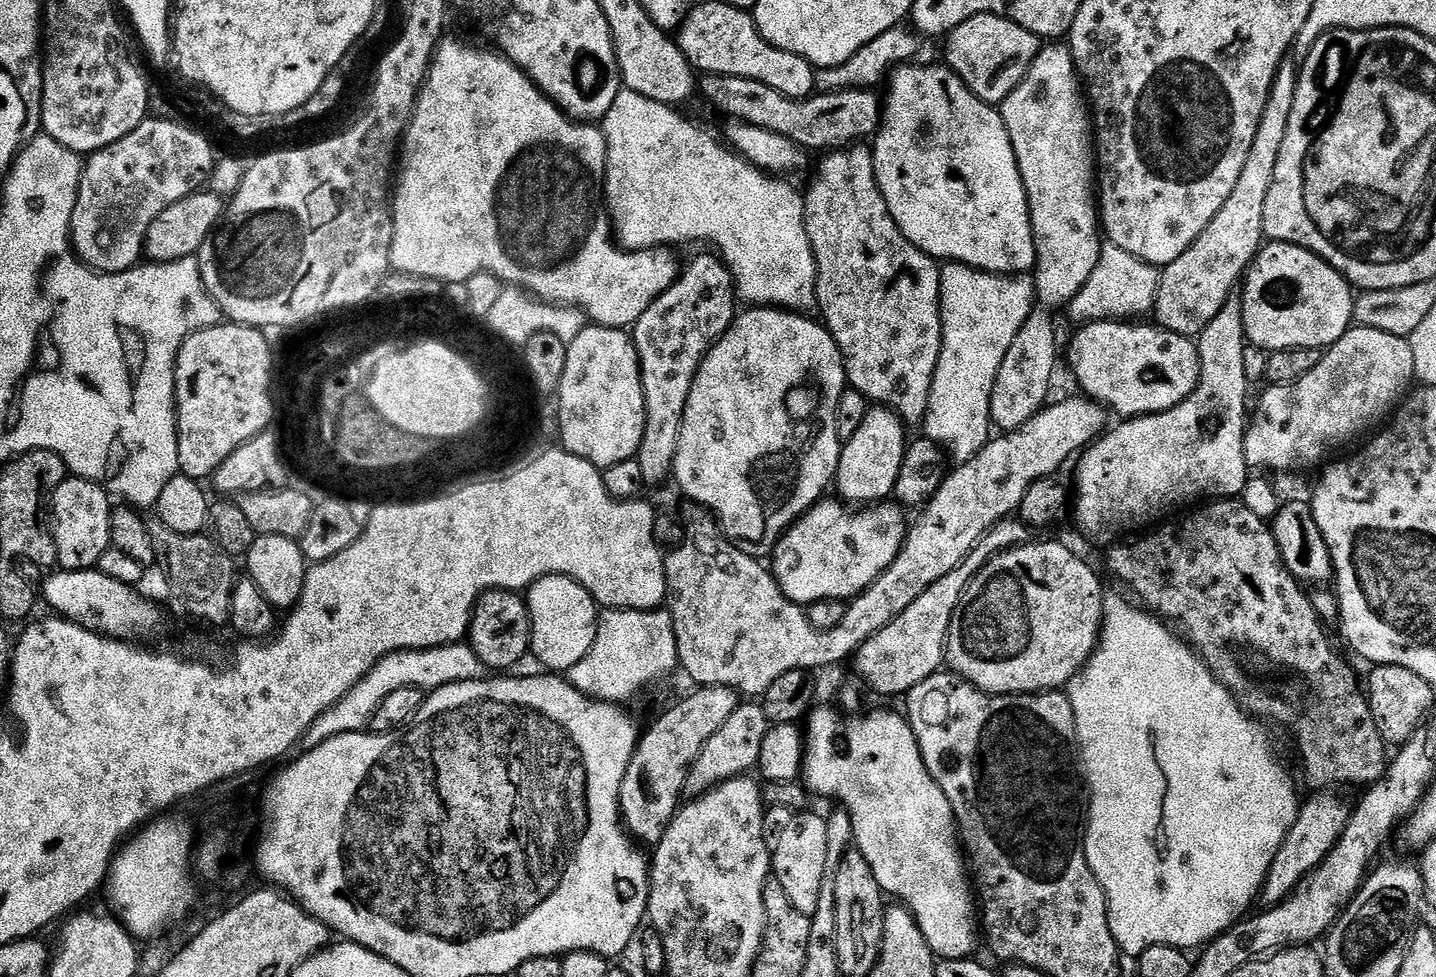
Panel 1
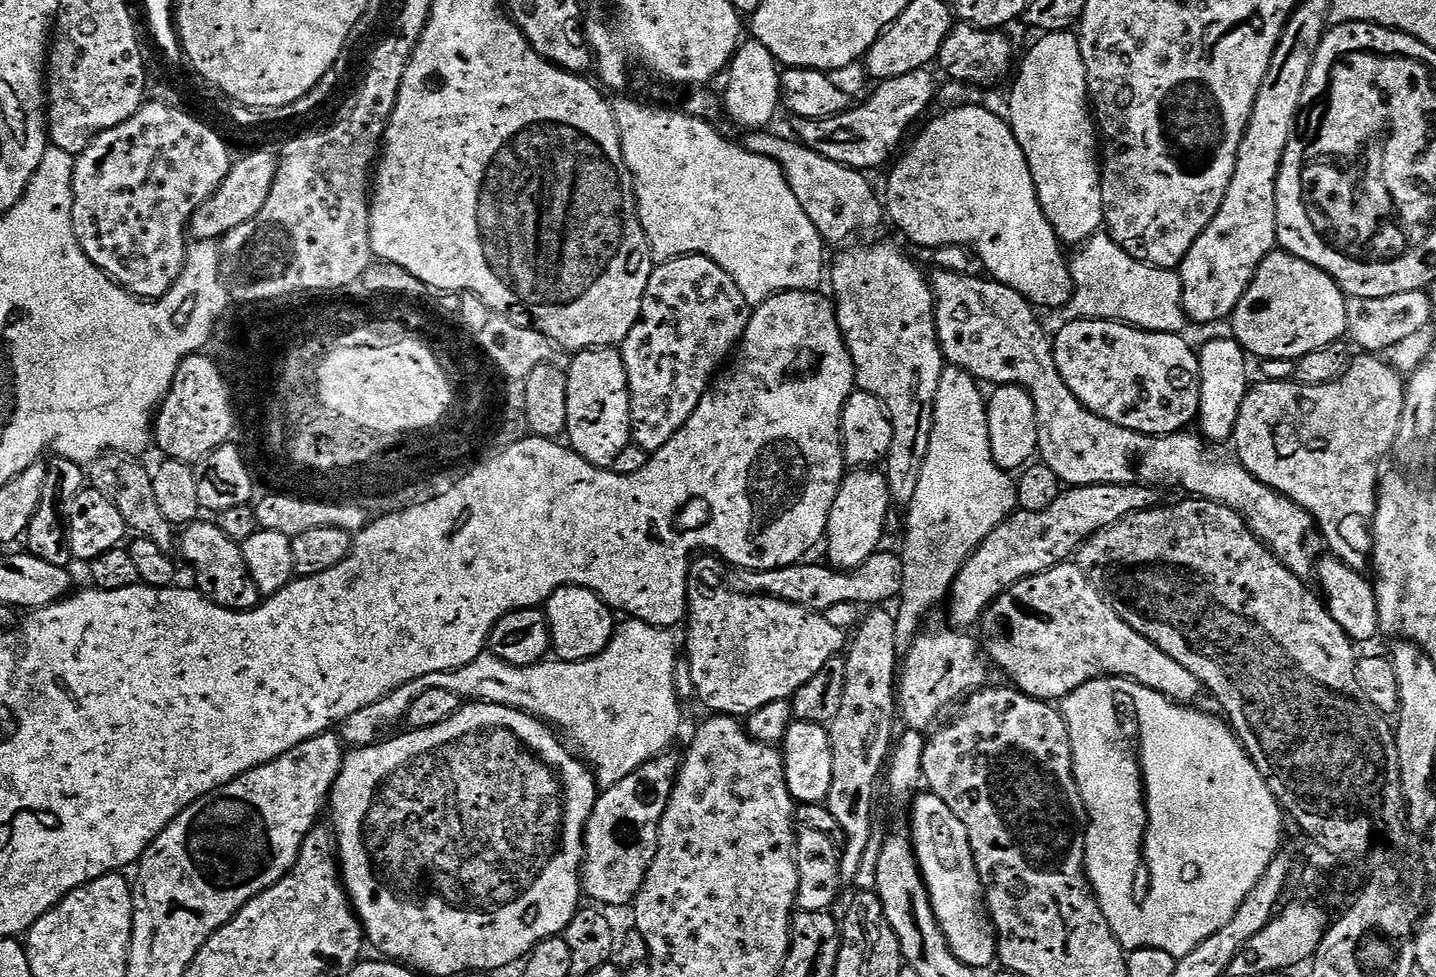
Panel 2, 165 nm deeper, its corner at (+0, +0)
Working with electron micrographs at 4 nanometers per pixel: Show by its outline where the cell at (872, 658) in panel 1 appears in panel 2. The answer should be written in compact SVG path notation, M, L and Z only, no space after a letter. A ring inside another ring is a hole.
M1091 484L1085 488L1072 486L1067 490L1061 491L1060 497L1054 502L1054 506L1046 506L1046 510L1038 510L1037 512L1021 512L1017 510L1013 512L1012 515L1006 517L998 527L996 527L994 530L990 530L988 537L985 538L982 543L980 543L978 550L974 550L972 557L970 557L970 559L964 563L962 570L956 575L956 580L954 583L952 583L952 588L950 591L950 600L952 598L952 605L950 605L948 608L949 614L952 615L953 621L951 620L951 623L960 630L971 629L971 624L972 627L979 625L980 617L984 614L984 609L987 608L988 605L993 604L993 602L996 601L999 596L1001 596L1001 594L1006 591L1007 588L1014 586L1017 582L1019 582L1019 580L1025 580L1034 574L1042 574L1054 566L1071 561L1073 557L1075 557L1076 551L1079 550L1080 545L1083 544L1085 540L1089 540L1092 535L1094 535L1094 533L1101 532L1104 528L1108 528L1114 522L1118 522L1127 516L1132 516L1136 512L1142 512L1146 508L1161 507L1161 505L1165 503L1165 500L1163 494L1160 492L1163 491L1161 491L1159 487L1145 486L1143 484Z

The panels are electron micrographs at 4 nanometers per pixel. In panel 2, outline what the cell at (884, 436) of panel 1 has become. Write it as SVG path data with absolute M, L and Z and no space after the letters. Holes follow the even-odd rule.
M872 466L851 469L840 484L834 506L830 506L827 563L837 570L847 570L869 560L881 547L880 539L885 539L884 523L891 504L892 495L888 493L888 480L883 471Z

